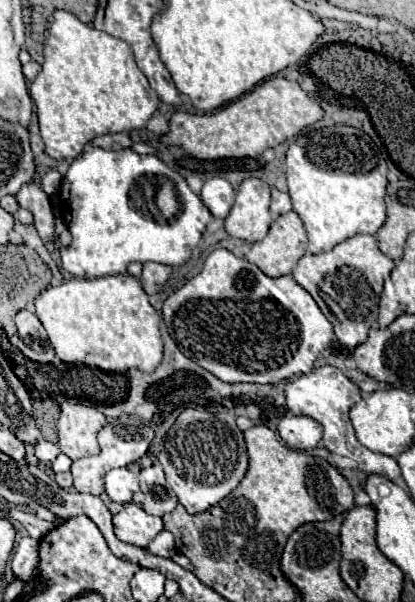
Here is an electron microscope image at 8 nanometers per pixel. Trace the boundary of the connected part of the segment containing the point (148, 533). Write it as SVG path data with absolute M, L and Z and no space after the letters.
M127 503L121 513L113 515L115 535L131 545L147 547L147 543L163 529L161 517L153 517L137 503Z

